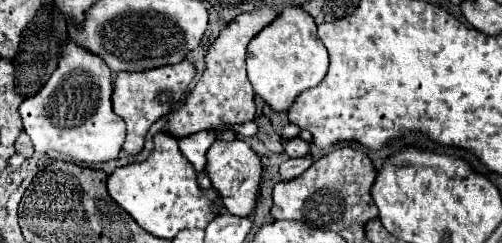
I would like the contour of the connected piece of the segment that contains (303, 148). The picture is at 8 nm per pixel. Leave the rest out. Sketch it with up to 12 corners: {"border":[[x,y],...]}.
{"border":[[291,138],[285,144],[289,158],[305,158],[309,142]]}

